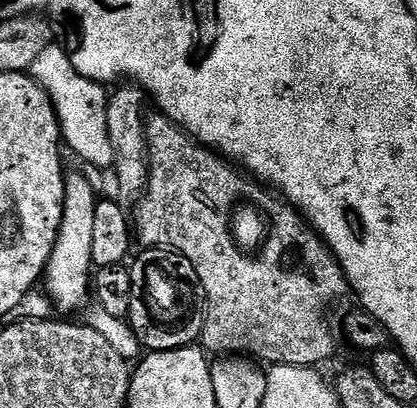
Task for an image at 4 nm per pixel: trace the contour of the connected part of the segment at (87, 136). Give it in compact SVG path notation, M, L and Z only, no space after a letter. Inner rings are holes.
M52 45L41 48L39 56L32 64L30 75L46 91L51 99L56 112L56 118L60 124L60 136L63 144L72 148L76 157L81 157L88 165L96 169L111 170L116 164L114 147L108 138L108 114L109 90L99 81L91 81L82 75L74 67L69 50L59 49Z

